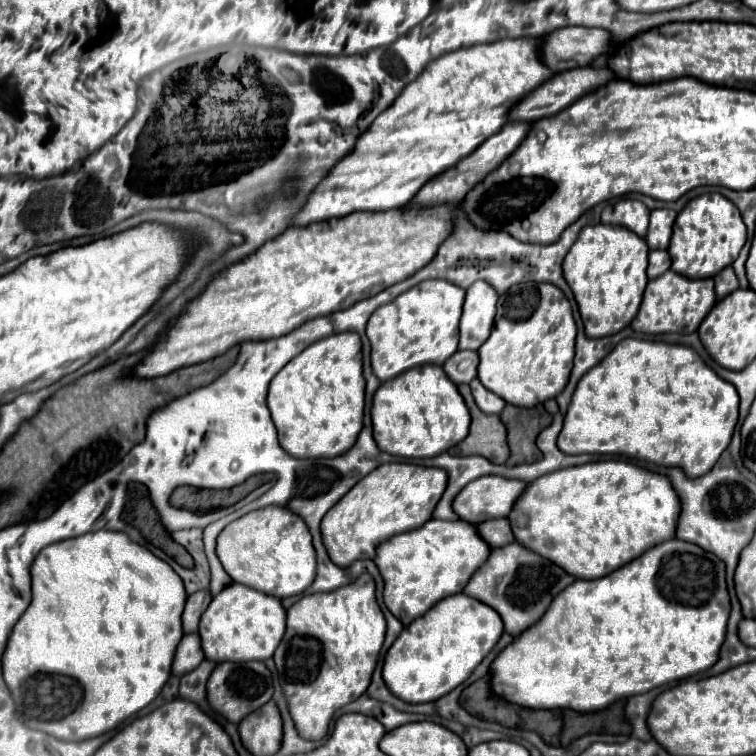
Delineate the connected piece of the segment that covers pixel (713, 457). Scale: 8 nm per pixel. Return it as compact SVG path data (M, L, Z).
M623 339L577 383L557 445L567 455L625 455L665 467L681 467L689 477L701 477L713 469L731 443L737 419L737 391L733 391L729 381L721 379L709 365L705 365L691 347L645 339Z

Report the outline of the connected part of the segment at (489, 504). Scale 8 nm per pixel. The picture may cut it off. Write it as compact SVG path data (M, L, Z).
M485 475L471 481L453 501L455 513L469 523L483 523L487 519L509 517L513 505L527 489L525 481Z

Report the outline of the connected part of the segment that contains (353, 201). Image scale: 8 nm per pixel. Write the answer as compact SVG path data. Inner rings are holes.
M503 39L489 45L475 45L469 49L459 49L435 59L425 67L425 71L409 83L401 95L387 107L369 129L365 129L355 147L319 181L319 185L307 197L303 209L291 217L291 227L307 227L315 221L327 221L331 217L347 217L355 211L389 211L393 207L403 207L415 193L427 183L427 179L439 175L441 171L453 167L459 159L475 151L489 135L495 135L505 125L505 111L521 95L527 95L553 75L539 59L537 53L539 39Z

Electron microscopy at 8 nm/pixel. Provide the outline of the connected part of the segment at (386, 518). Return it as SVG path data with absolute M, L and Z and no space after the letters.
M385 463L377 467L377 471L361 479L321 521L321 533L325 535L331 561L339 567L349 567L357 559L373 559L379 541L425 525L433 517L445 487L447 473L437 467L411 463Z

